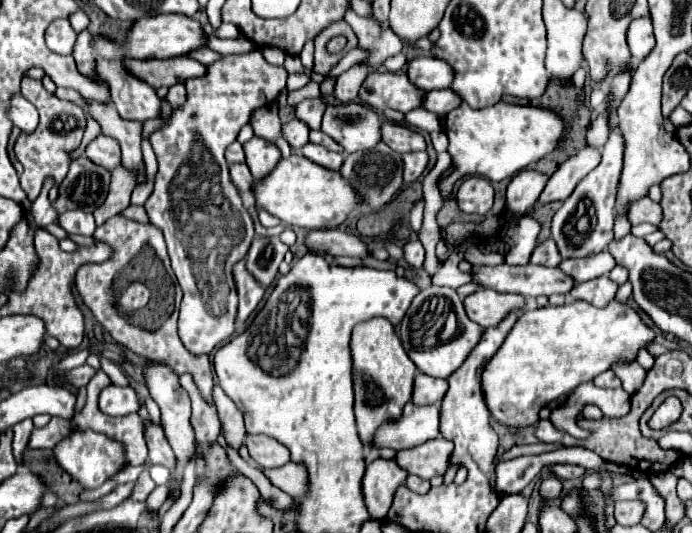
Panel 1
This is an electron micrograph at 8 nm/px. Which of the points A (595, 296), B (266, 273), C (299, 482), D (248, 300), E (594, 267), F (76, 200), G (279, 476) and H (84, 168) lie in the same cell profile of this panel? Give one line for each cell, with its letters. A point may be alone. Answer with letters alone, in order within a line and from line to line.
A
B
C G
D
E
F H

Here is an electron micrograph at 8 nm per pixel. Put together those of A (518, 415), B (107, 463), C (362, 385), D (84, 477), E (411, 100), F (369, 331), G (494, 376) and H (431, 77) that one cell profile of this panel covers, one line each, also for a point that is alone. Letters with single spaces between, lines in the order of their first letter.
A G
B D
C F
E
H

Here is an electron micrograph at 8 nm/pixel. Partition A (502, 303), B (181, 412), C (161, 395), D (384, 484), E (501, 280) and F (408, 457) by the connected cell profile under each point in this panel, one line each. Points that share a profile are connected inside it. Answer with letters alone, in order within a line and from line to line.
A
B C
D
E
F

